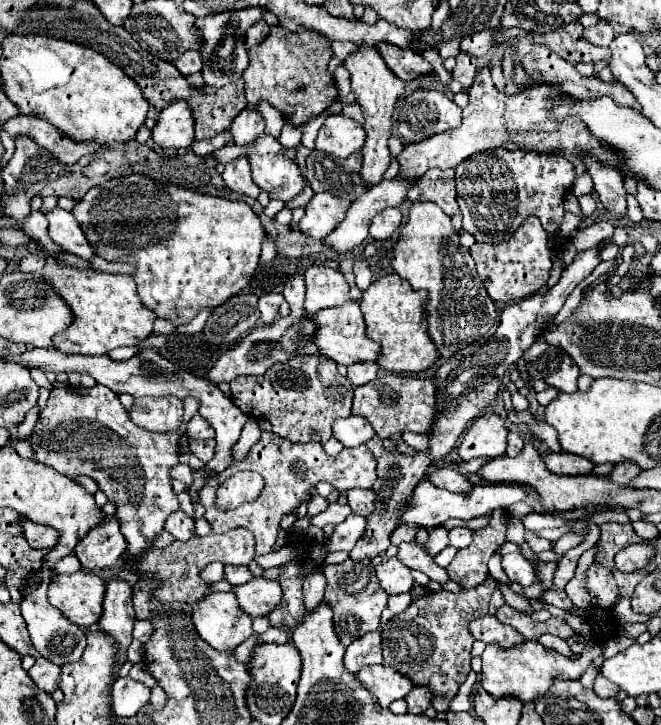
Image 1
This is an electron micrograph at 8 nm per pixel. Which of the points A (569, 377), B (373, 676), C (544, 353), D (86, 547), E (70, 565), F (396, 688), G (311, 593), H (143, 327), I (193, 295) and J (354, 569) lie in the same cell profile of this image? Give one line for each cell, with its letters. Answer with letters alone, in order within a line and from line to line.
A C
B F
D
E
G
H
I
J

